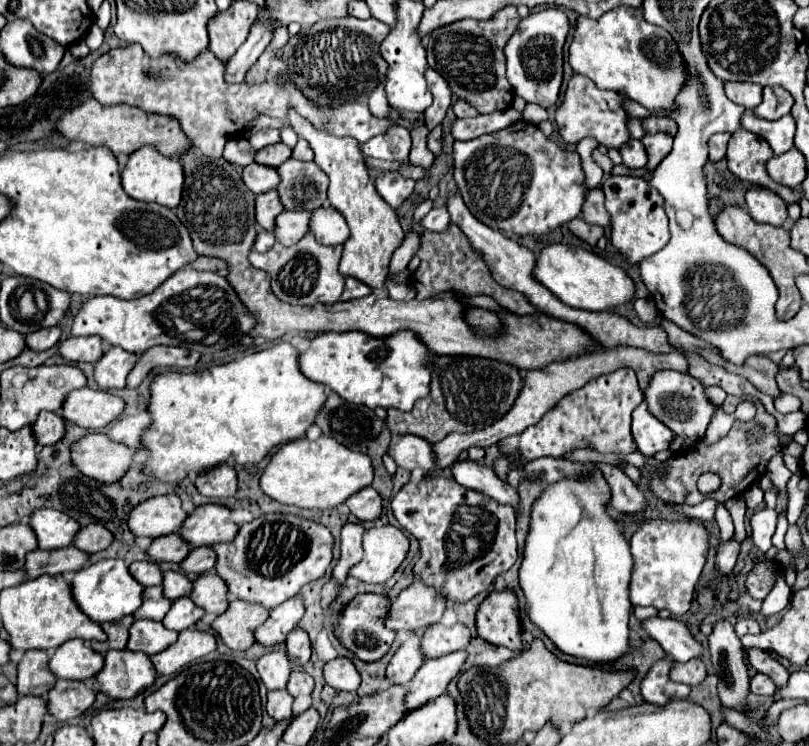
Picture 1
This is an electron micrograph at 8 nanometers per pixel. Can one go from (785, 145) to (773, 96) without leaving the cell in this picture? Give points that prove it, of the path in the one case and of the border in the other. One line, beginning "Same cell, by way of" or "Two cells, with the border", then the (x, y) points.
Two cells, with the border (753, 110), (754, 114), (757, 117), (771, 121), (779, 120), (780, 118), (782, 118), (782, 116), (786, 116), (787, 114), (791, 113)

